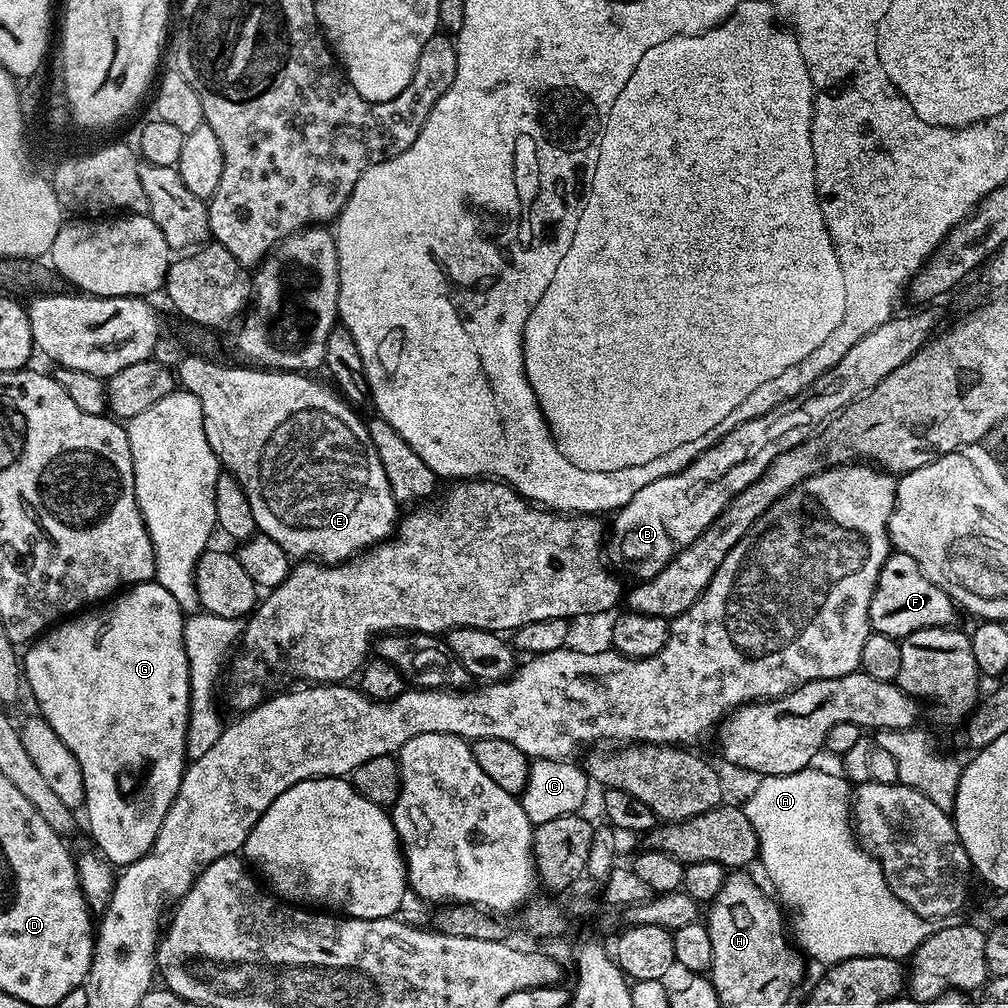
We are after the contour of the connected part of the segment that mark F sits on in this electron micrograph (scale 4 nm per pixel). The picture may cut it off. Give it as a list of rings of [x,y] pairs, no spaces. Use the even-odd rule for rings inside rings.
[[[893,551],[886,558],[870,598],[868,623],[871,631],[903,638],[923,628],[946,628],[953,623],[958,609],[947,592],[938,590],[930,578],[922,574],[918,562],[908,554]]]

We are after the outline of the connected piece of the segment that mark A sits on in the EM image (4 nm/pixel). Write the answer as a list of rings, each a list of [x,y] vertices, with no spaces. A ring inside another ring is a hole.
[[[809,766],[794,774],[763,777],[754,794],[751,794],[749,800],[742,805],[746,818],[750,818],[750,826],[754,826],[754,834],[758,834],[758,842],[760,843],[758,864],[764,867],[764,872],[768,875],[769,882],[776,887],[776,892],[774,891],[775,899],[787,911],[788,908],[792,911],[790,928],[791,931],[792,928],[796,931],[797,941],[795,940],[795,943],[805,953],[808,951],[818,963],[824,964],[823,966],[840,964],[844,960],[858,958],[859,956],[881,956],[882,958],[903,961],[905,958],[911,957],[912,952],[918,950],[918,946],[922,946],[922,942],[926,942],[926,938],[930,938],[935,934],[938,927],[937,921],[927,920],[918,914],[914,914],[914,910],[910,910],[910,906],[906,906],[906,902],[902,902],[902,898],[898,898],[892,893],[890,886],[886,882],[886,878],[882,874],[882,866],[880,863],[865,848],[861,848],[860,841],[856,839],[856,834],[852,826],[853,795],[853,789],[850,787],[849,781],[844,779],[843,775],[836,773],[835,776],[832,772],[819,772],[816,766]]]

